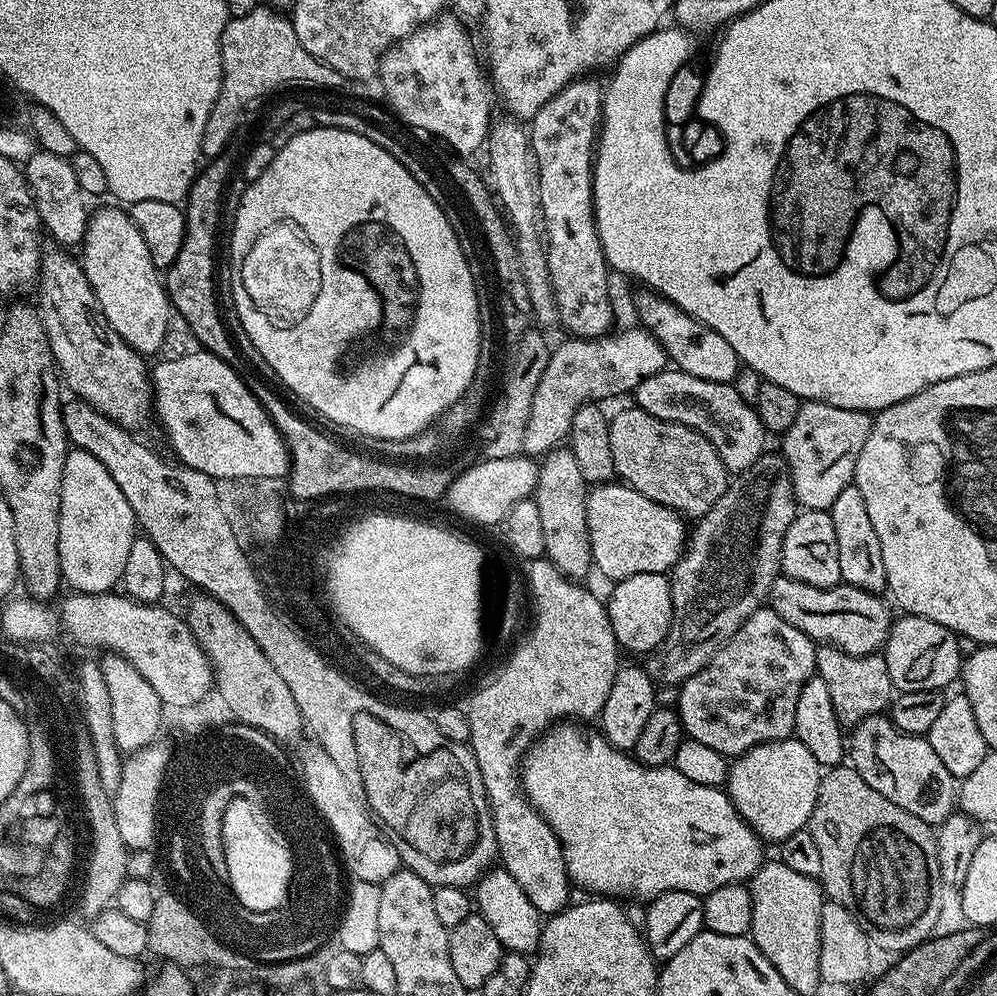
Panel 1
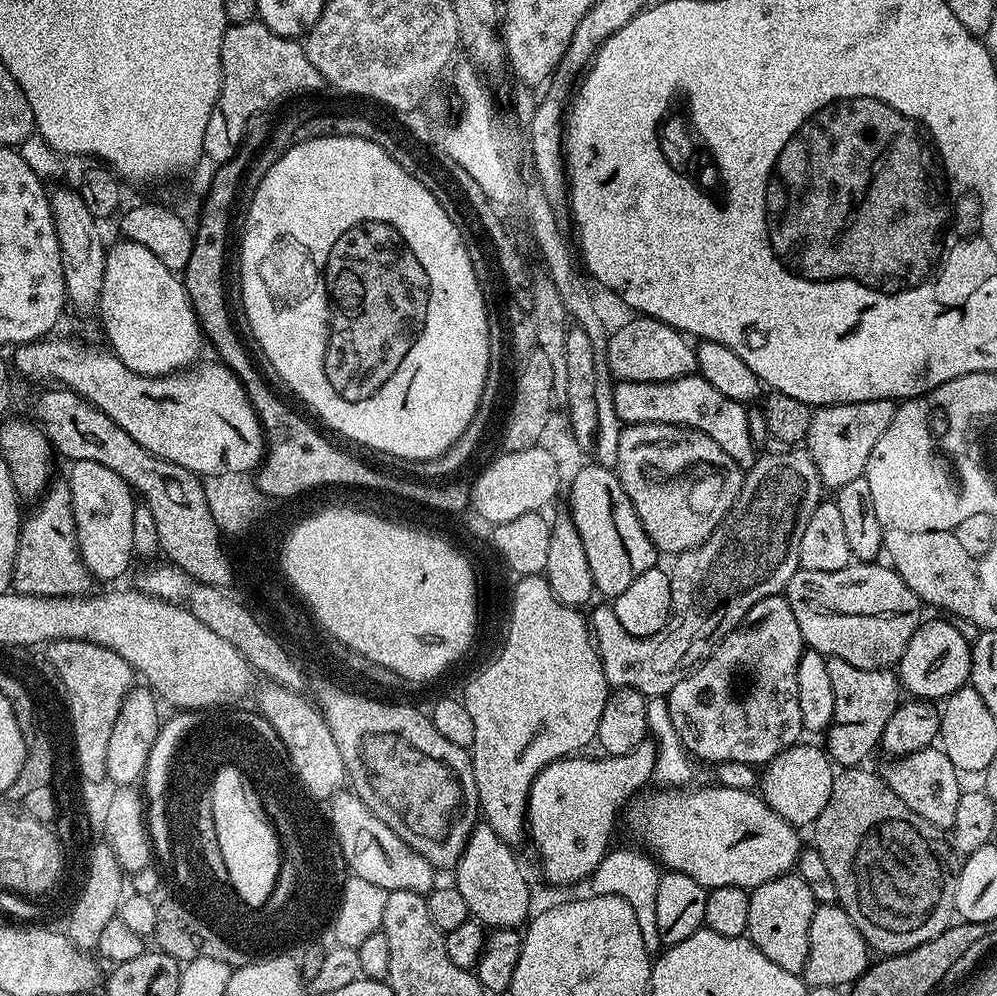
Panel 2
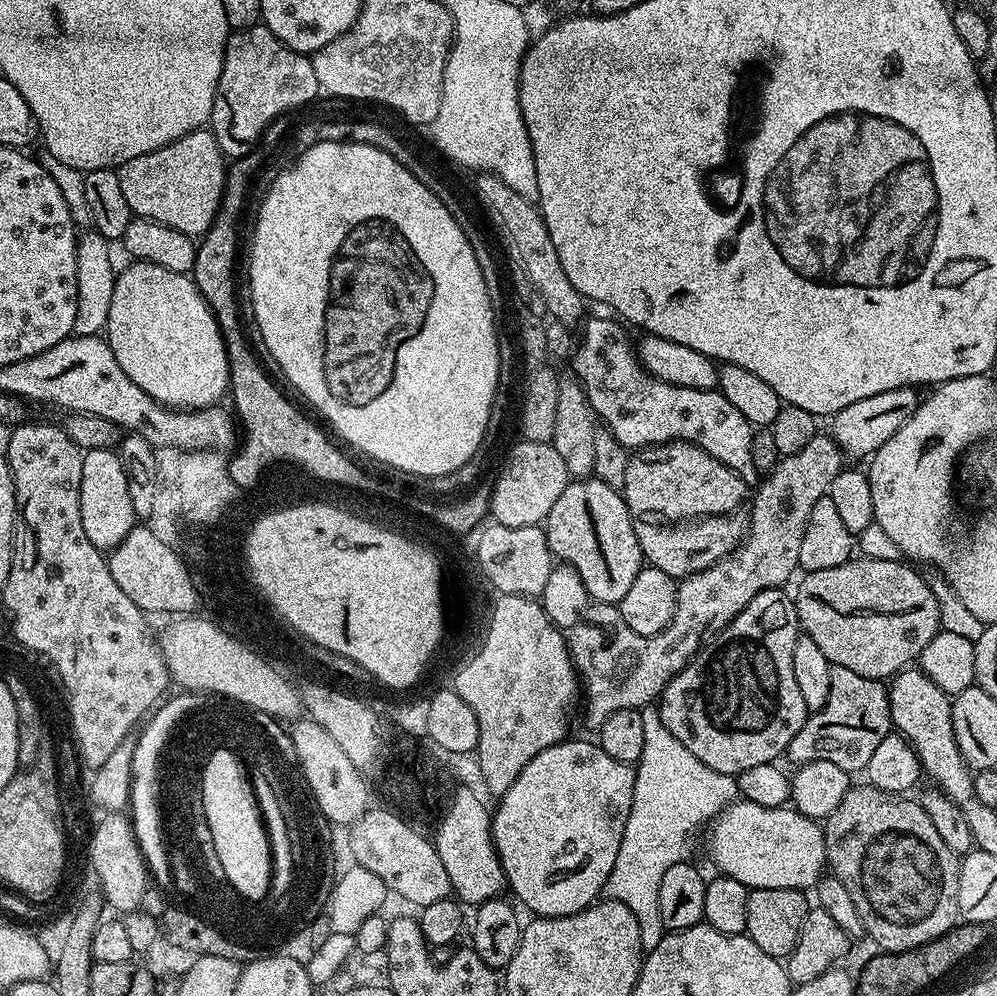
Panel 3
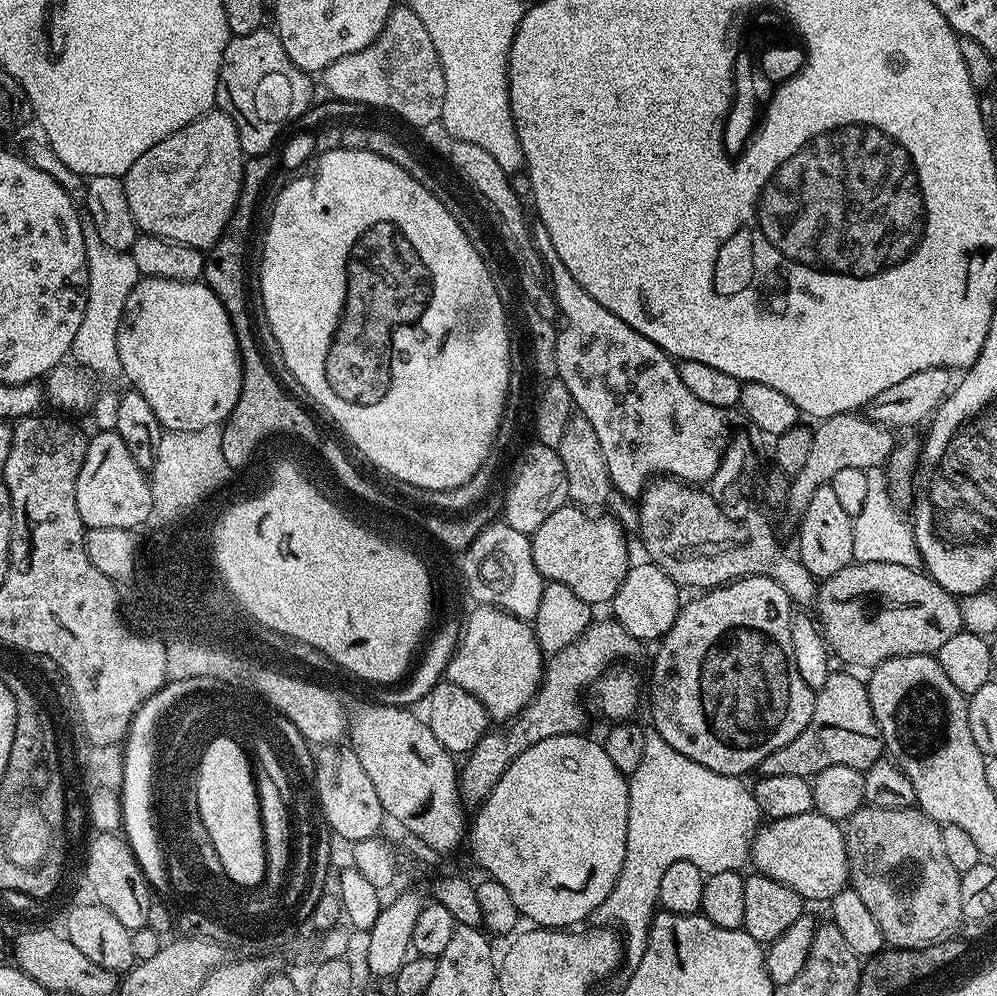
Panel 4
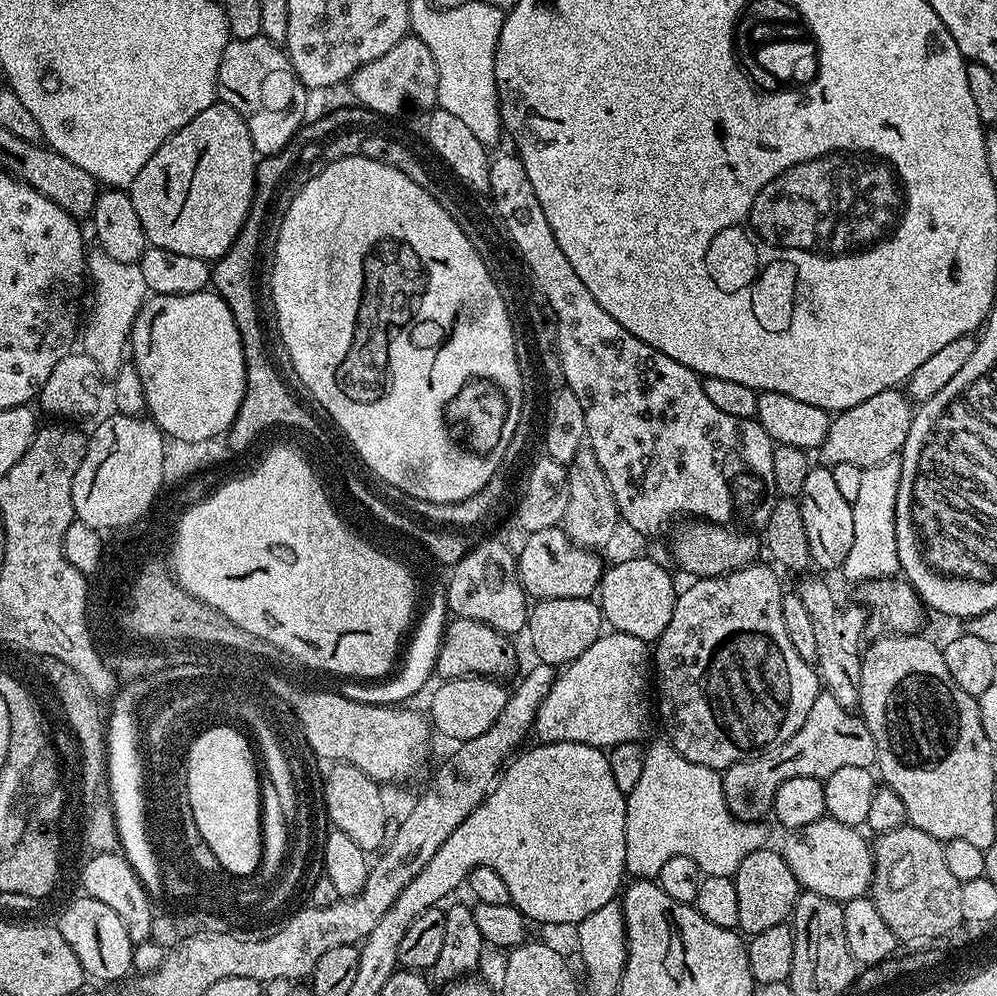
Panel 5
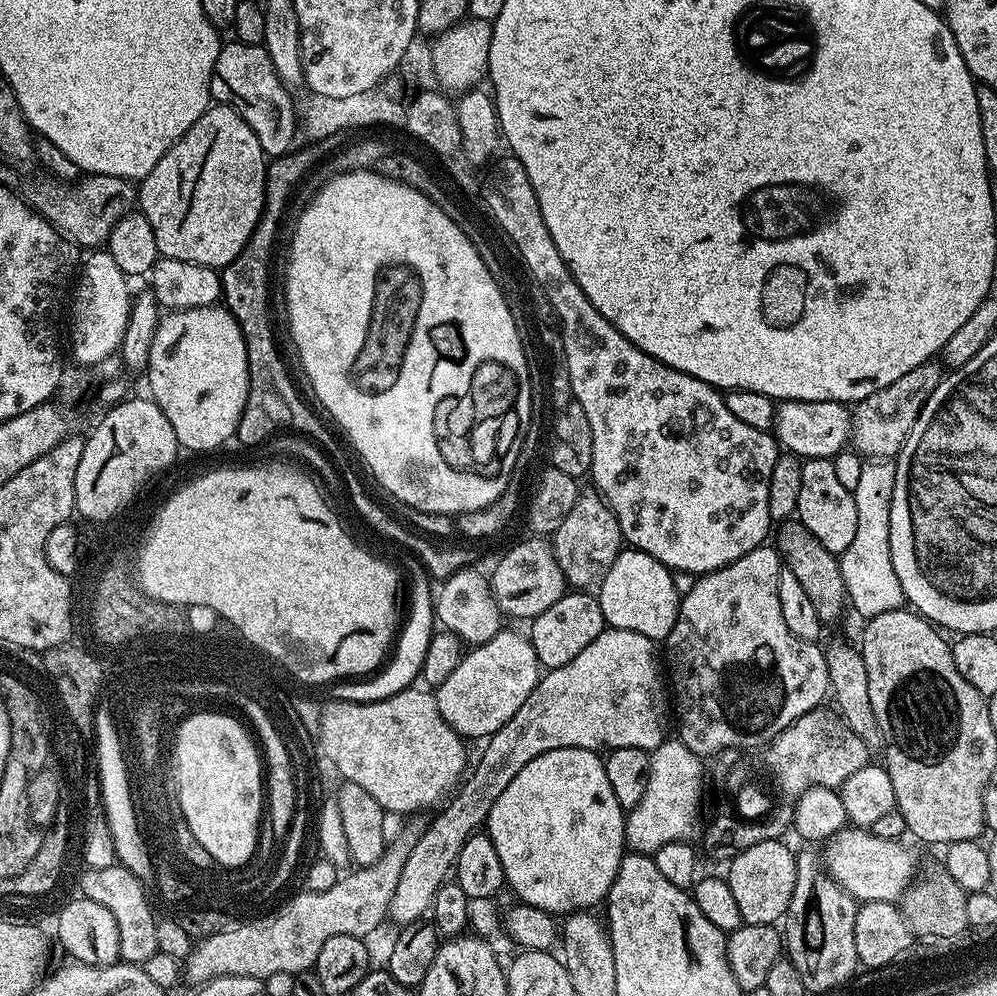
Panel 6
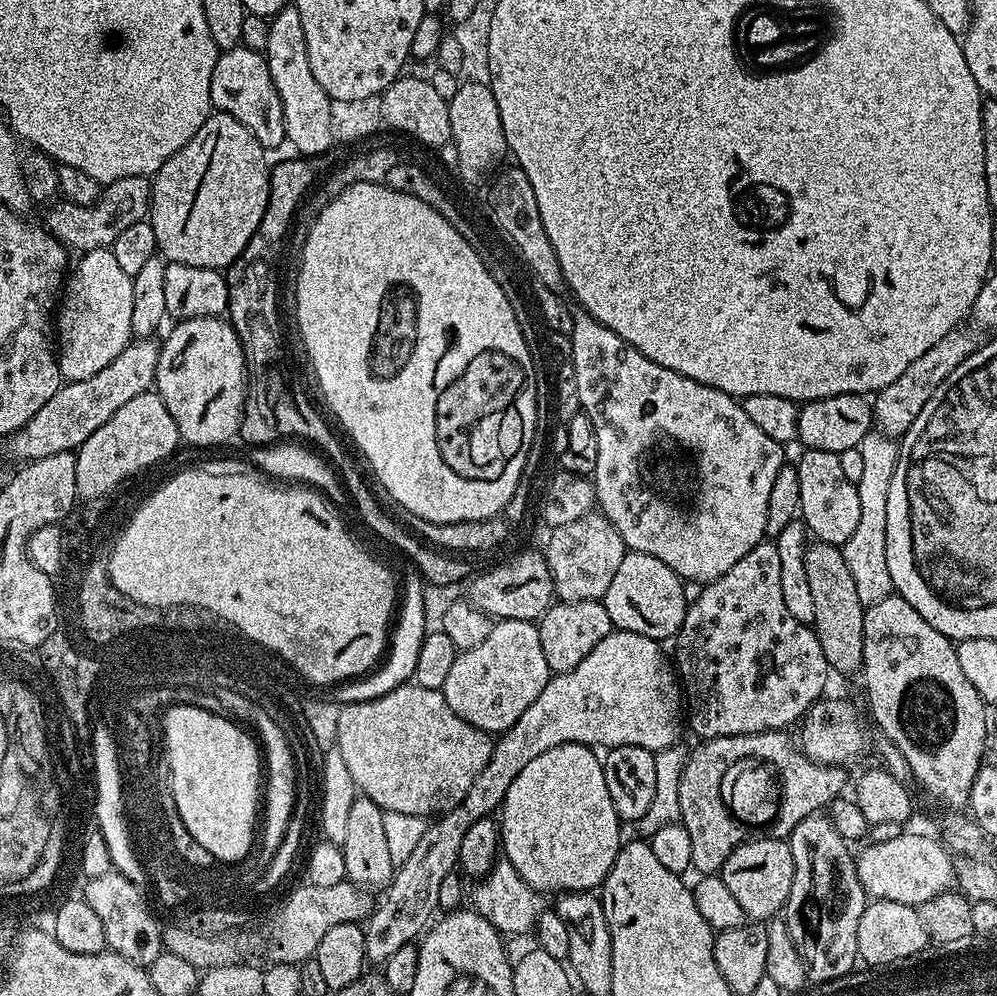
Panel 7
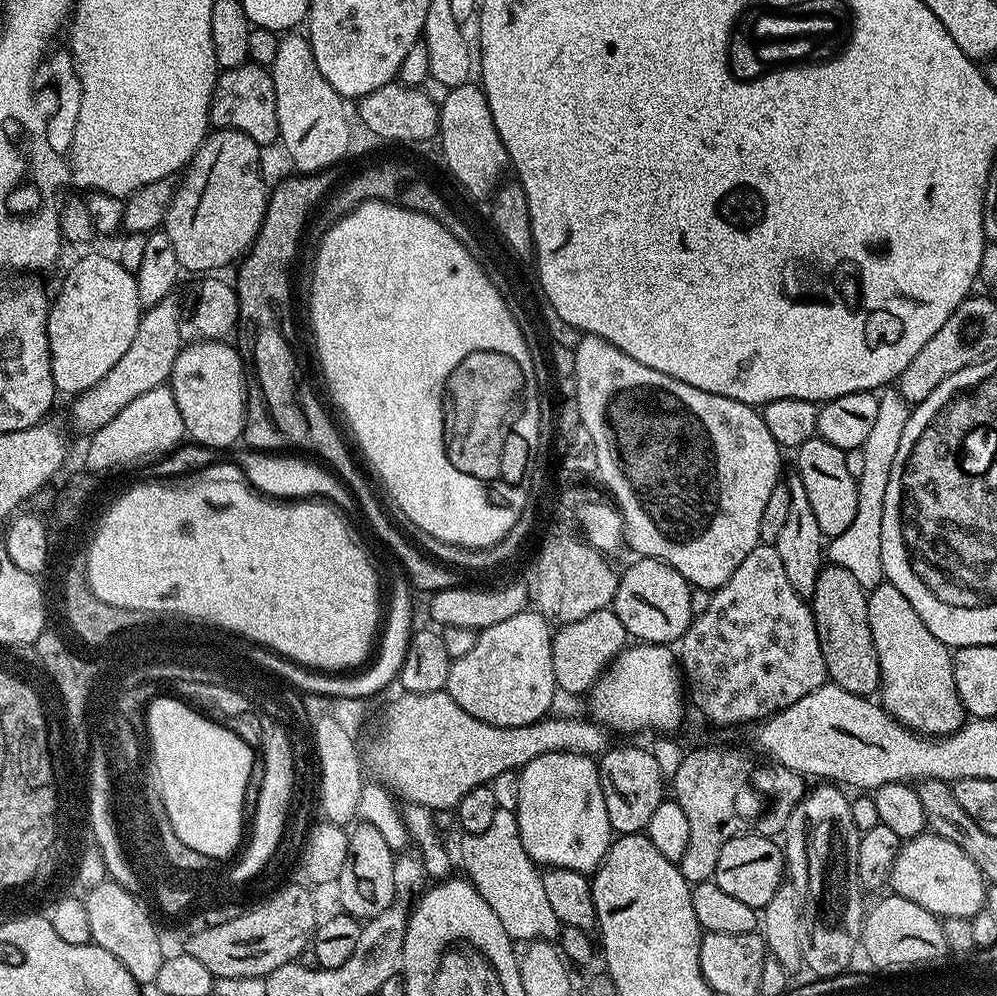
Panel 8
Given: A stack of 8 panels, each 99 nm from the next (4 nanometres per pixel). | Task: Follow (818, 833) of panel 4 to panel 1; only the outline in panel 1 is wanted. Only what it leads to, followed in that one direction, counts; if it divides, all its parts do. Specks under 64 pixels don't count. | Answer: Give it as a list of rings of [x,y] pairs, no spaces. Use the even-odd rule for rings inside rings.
[[[557,722],[552,725],[551,728],[548,729],[547,732],[544,733],[540,739],[536,740],[530,747],[528,747],[528,753],[524,756],[522,761],[522,767],[520,769],[520,783],[524,789],[524,794],[527,796],[528,800],[531,802],[533,807],[536,808],[537,814],[542,817],[543,820],[549,824],[549,826],[554,830],[554,834],[556,837],[560,839],[560,845],[562,846],[562,850],[564,851],[564,861],[566,862],[566,870],[568,871],[568,879],[571,881],[573,885],[576,884],[580,888],[585,888],[585,893],[595,894],[600,898],[621,898],[620,896],[632,896],[635,897],[637,901],[647,902],[653,900],[656,896],[661,896],[662,894],[666,894],[667,892],[673,892],[674,890],[682,890],[683,892],[689,892],[690,894],[694,894],[698,897],[706,897],[709,896],[711,892],[714,890],[718,890],[718,886],[726,886],[727,884],[739,884],[741,882],[751,881],[752,876],[755,872],[757,872],[760,868],[760,865],[764,863],[766,859],[766,853],[764,853],[764,848],[766,848],[765,841],[760,839],[760,835],[753,830],[752,827],[748,823],[743,820],[743,818],[738,814],[738,810],[732,804],[732,800],[728,797],[727,791],[723,787],[719,788],[711,788],[709,785],[699,785],[697,782],[692,782],[685,775],[680,773],[676,767],[673,766],[665,766],[663,768],[655,768],[654,766],[646,766],[645,764],[640,763],[639,760],[636,759],[635,755],[629,754],[627,751],[615,748],[610,741],[605,740],[603,735],[599,731],[593,730],[591,732],[591,727],[581,726],[576,722]]]

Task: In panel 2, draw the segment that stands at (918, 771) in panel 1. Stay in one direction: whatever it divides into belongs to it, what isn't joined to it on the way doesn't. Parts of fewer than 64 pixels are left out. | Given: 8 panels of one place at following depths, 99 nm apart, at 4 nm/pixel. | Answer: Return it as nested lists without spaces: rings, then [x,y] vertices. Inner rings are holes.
[[[939,747],[923,748],[909,756],[898,756],[887,761],[889,764],[882,769],[882,775],[886,786],[906,802],[914,814],[926,818],[935,828],[951,830],[954,826],[954,818],[957,817],[958,802],[962,791],[961,773],[956,771],[954,762],[946,758]]]

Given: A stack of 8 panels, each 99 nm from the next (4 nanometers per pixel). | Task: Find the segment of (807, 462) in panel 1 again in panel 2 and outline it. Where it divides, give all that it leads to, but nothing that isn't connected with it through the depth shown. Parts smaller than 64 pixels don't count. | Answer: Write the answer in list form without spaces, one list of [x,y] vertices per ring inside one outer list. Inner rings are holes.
[[[867,400],[853,404],[825,404],[813,411],[806,450],[812,455],[825,489],[838,490],[864,474],[870,450],[874,450],[886,426],[890,426],[896,410],[897,405],[891,400]]]

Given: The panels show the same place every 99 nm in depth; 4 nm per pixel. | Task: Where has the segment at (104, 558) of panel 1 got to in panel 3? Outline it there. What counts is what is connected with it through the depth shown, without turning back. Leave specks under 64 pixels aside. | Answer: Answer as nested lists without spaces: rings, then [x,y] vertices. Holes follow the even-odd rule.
[[[89,448],[84,452],[80,505],[86,538],[90,538],[90,542],[94,542],[94,546],[101,550],[111,550],[119,546],[122,538],[126,538],[126,534],[130,534],[137,523],[138,517],[130,498],[128,479],[119,455],[113,449]]]

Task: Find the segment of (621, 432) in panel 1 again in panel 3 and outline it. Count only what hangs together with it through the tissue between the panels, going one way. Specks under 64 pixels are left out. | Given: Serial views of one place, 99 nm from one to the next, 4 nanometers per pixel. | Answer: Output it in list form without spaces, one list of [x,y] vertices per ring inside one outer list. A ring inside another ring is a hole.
[[[672,441],[635,451],[628,459],[622,495],[645,561],[651,567],[670,574],[673,579],[681,580],[709,568],[728,555],[742,536],[736,523],[743,516],[745,519],[746,501],[750,496],[750,488],[748,492],[744,480],[741,473],[727,468],[696,444]]]

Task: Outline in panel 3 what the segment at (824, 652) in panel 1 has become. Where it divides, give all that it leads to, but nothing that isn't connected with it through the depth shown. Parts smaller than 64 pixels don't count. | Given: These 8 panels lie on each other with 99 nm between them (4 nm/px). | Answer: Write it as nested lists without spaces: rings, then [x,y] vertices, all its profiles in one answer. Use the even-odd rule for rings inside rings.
[[[834,664],[830,670],[830,698],[826,698],[826,706],[809,715],[802,730],[788,743],[786,756],[796,766],[821,760],[834,762],[834,766],[842,766],[849,774],[863,773],[882,738],[892,731],[888,688],[881,681],[862,678],[862,674],[846,670],[846,666]]]

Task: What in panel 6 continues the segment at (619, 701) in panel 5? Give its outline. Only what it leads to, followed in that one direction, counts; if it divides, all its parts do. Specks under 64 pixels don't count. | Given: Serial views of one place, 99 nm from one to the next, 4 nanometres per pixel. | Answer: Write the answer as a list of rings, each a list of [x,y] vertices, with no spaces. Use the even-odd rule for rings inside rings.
[[[605,627],[604,632],[598,634],[598,638],[594,638],[594,642],[590,642],[590,646],[582,650],[582,654],[578,654],[578,658],[570,658],[566,666],[547,669],[534,686],[530,698],[522,702],[518,714],[514,714],[514,718],[510,718],[510,722],[506,722],[502,730],[487,737],[485,744],[488,745],[485,746],[480,761],[471,765],[466,779],[455,789],[456,797],[433,820],[429,828],[423,829],[418,842],[408,855],[406,866],[402,868],[402,878],[398,880],[398,890],[394,892],[392,899],[391,915],[396,915],[400,922],[416,922],[423,917],[420,915],[424,911],[427,913],[433,907],[436,892],[449,879],[462,846],[473,835],[474,830],[479,829],[476,827],[479,824],[481,827],[487,821],[494,802],[502,795],[502,790],[510,786],[510,782],[518,775],[518,770],[526,766],[526,762],[534,762],[534,758],[550,750],[563,748],[651,750],[657,748],[666,738],[667,732],[664,731],[668,728],[668,716],[670,720],[670,700],[666,695],[666,680],[662,675],[657,645],[642,634],[634,634],[634,630]]]

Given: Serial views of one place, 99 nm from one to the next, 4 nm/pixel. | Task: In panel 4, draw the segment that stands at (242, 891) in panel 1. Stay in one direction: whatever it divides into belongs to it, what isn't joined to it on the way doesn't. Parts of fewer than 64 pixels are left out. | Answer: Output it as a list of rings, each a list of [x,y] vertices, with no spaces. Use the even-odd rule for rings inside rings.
[[[220,740],[220,743],[209,748],[204,765],[197,769],[197,776],[200,778],[200,805],[204,820],[208,823],[209,832],[212,832],[209,837],[210,842],[217,851],[218,860],[222,862],[222,869],[238,886],[247,890],[256,890],[264,880],[264,871],[268,872],[270,867],[264,846],[264,826],[260,814],[260,798],[257,795],[257,781],[249,778],[245,768],[248,758],[240,755],[240,749],[236,748],[236,745],[227,740]]]

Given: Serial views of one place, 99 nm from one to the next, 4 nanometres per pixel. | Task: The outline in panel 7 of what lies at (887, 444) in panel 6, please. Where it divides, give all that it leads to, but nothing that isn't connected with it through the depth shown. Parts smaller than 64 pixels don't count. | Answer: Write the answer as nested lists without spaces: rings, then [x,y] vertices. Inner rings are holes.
[[[961,326],[950,330],[950,334],[946,334],[946,338],[942,338],[938,342],[934,342],[934,346],[930,350],[926,350],[926,354],[922,354],[922,358],[918,358],[914,362],[910,362],[910,366],[906,366],[906,370],[902,370],[902,374],[898,374],[898,378],[894,378],[894,382],[890,382],[890,386],[881,388],[875,393],[872,405],[872,419],[875,427],[883,432],[886,436],[893,438],[903,437],[904,433],[910,430],[910,426],[914,422],[914,418],[918,418],[918,414],[922,414],[922,406],[926,406],[926,402],[930,402],[930,394],[934,394],[934,390],[938,390],[938,386],[942,386],[942,382],[946,382],[946,378],[955,368],[962,366],[962,362],[970,353],[976,351],[978,347],[977,333],[975,331],[967,332],[967,327]]]

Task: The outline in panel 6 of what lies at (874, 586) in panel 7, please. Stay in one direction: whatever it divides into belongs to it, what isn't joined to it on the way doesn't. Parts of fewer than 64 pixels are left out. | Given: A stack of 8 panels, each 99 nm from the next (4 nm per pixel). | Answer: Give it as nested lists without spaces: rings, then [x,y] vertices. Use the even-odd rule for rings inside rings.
[[[874,456],[864,460],[862,475],[854,493],[858,506],[858,531],[854,534],[854,542],[850,542],[850,546],[846,546],[846,550],[838,556],[847,603],[863,618],[886,614],[905,603],[902,582],[898,582],[898,574],[894,574],[888,541],[895,477],[895,459]]]

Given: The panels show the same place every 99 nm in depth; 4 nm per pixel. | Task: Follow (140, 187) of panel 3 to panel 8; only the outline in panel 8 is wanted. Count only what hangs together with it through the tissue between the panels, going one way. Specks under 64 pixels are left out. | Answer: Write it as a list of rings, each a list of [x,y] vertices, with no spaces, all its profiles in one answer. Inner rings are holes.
[[[217,128],[209,131],[200,148],[192,156],[186,171],[179,177],[170,210],[162,225],[163,232],[174,245],[178,262],[185,273],[215,273],[215,268],[224,268],[232,263],[235,265],[244,253],[251,249],[264,221],[264,215],[268,213],[270,195],[269,185],[264,185],[264,172],[260,169],[260,152],[261,145],[256,144],[254,138],[233,128]]]

